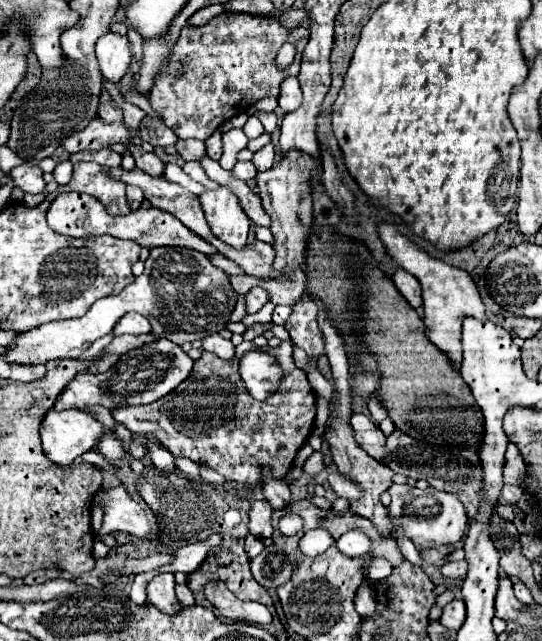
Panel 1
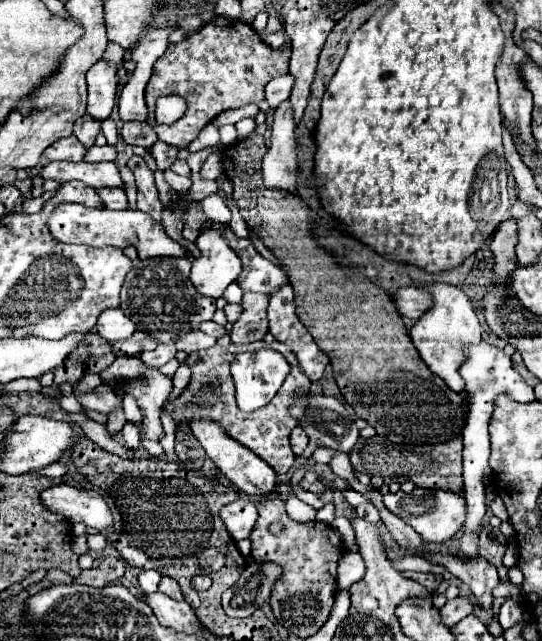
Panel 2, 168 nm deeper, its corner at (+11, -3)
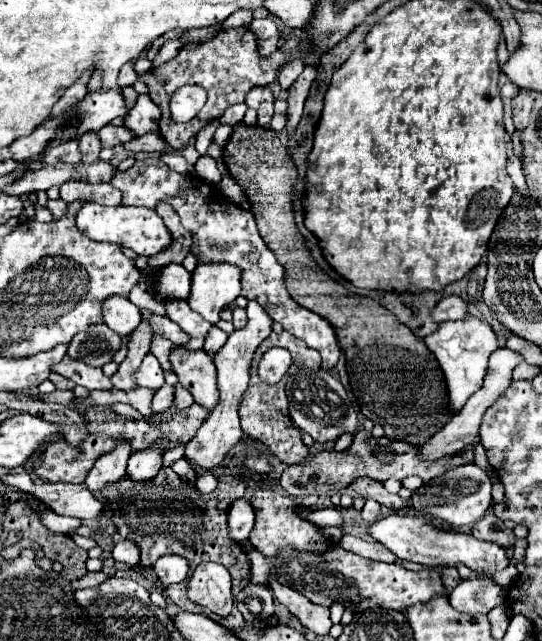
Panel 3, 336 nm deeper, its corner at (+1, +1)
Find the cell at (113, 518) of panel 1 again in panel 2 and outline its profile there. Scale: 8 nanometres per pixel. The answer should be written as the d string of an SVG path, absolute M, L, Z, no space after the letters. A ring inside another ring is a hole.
M60 484L42 492L42 502L48 510L62 514L70 522L84 522L98 532L114 526L114 516L106 500L94 490L80 490Z

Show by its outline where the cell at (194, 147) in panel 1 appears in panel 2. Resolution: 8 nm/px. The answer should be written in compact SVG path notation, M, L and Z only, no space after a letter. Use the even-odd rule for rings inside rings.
M156 142L154 146L152 146L152 156L154 156L154 160L156 160L156 166L160 168L160 170L166 170L166 168L170 168L174 162L176 162L176 158L178 158L178 148L174 148L174 146L168 146L166 142Z

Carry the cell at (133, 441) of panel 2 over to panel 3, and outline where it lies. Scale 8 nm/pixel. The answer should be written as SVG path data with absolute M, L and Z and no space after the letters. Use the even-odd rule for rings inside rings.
M164 384L156 394L154 394L154 400L152 400L152 412L158 412L158 410L168 410L174 402L174 386L170 384Z

